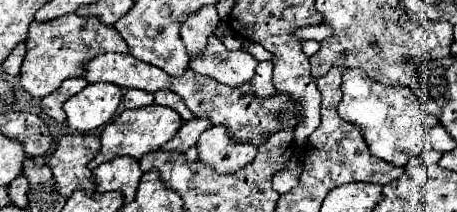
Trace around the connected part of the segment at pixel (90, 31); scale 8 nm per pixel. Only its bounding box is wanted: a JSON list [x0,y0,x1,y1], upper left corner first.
[21,16,127,98]

